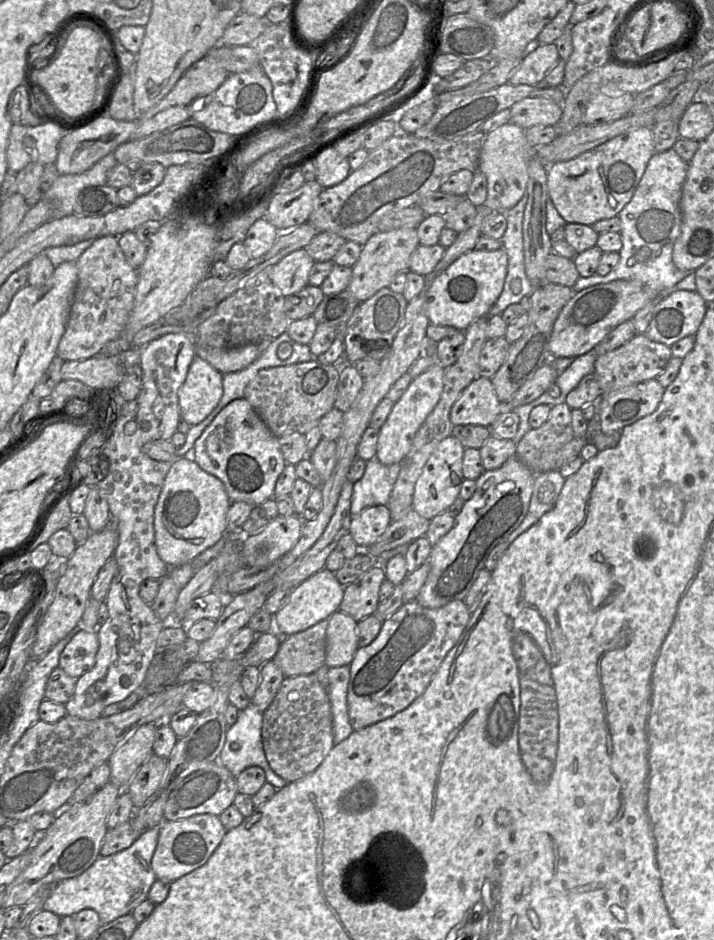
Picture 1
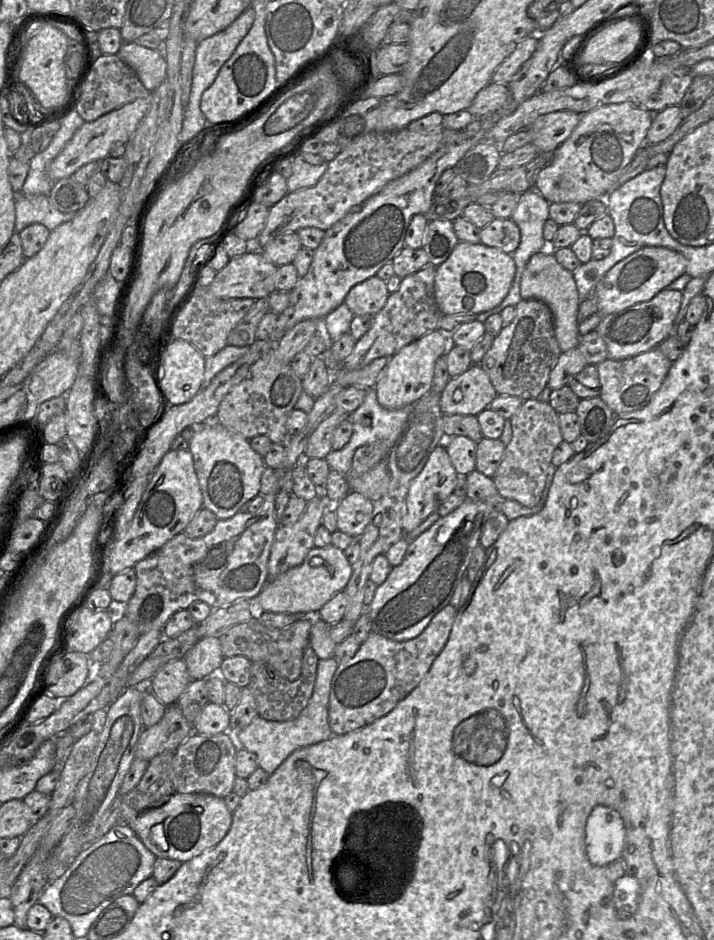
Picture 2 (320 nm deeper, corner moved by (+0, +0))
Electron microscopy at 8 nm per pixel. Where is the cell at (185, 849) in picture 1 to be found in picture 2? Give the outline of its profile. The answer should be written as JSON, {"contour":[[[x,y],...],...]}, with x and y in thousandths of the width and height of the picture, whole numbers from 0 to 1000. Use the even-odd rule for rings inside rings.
{"contour":[[[244,844],[224,859],[211,860],[179,876],[200,898],[221,913],[254,918],[305,898],[318,887],[325,864],[311,849],[284,844]]]}

